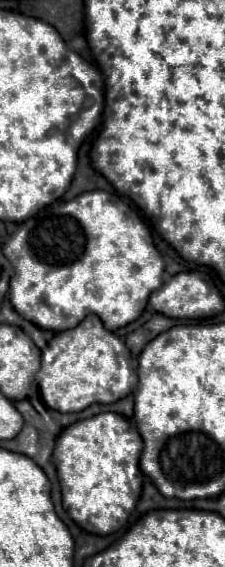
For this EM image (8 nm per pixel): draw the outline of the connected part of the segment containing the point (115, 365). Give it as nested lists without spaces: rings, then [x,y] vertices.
[[[95,314],[49,340],[35,380],[43,402],[59,412],[81,412],[91,404],[113,404],[137,388],[137,376],[129,368],[129,350],[123,339],[105,330]]]

